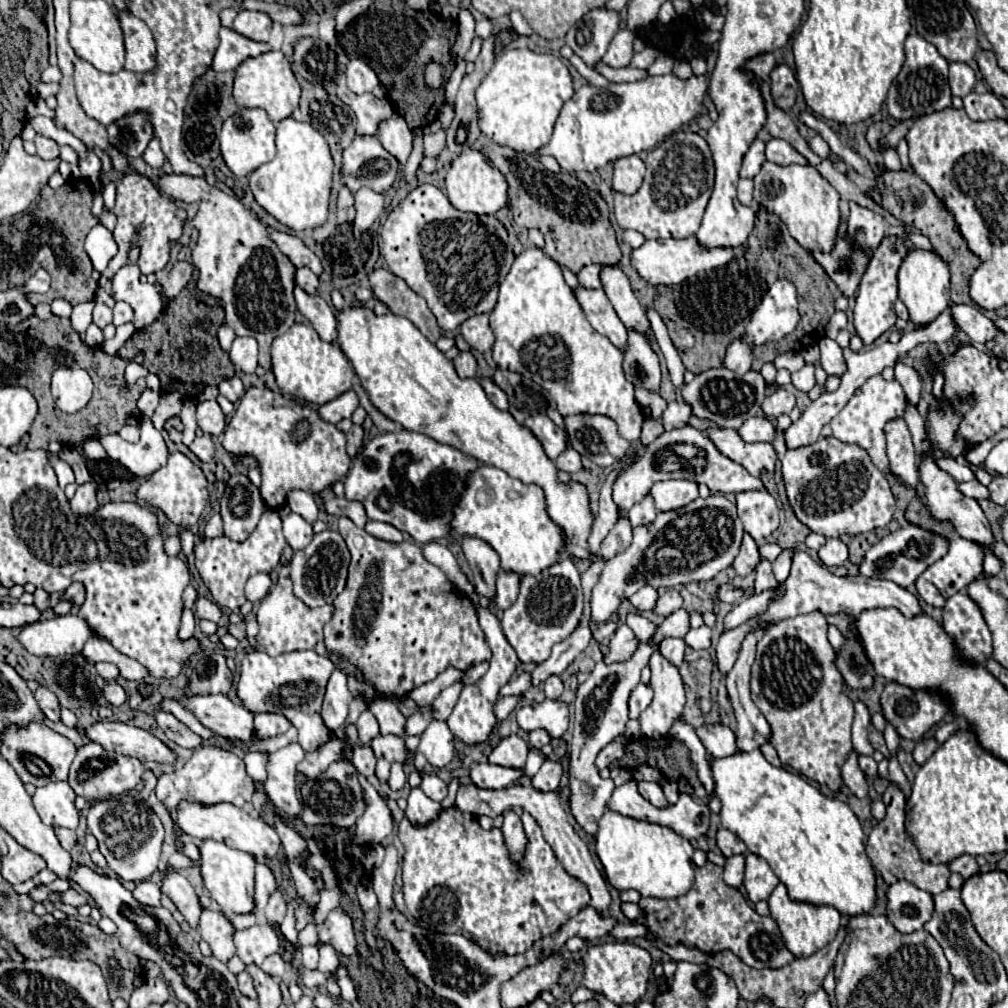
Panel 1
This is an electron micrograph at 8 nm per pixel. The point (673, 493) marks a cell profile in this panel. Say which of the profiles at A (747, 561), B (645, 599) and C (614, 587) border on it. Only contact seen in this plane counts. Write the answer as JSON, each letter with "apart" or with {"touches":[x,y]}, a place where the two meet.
{"A":"apart","B":"apart","C":{"touches":[679,508]}}

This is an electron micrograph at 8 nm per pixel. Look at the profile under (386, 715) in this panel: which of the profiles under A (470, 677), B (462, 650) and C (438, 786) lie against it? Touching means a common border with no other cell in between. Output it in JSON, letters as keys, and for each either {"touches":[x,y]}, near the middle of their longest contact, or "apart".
{"A":"apart","B":{"touches":[375,696]},"C":"apart"}

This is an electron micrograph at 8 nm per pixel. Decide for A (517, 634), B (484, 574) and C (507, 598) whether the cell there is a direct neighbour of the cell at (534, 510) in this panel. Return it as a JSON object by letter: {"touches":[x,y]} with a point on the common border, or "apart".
{"A":{"touches":[544,569]},"B":{"touches":[486,542]},"C":{"touches":[511,571]}}

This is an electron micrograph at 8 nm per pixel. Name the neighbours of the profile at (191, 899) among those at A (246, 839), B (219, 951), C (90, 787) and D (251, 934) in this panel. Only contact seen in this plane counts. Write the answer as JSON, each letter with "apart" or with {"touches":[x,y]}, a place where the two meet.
{"A":"apart","B":{"touches":[198,919]},"C":"apart","D":"apart"}

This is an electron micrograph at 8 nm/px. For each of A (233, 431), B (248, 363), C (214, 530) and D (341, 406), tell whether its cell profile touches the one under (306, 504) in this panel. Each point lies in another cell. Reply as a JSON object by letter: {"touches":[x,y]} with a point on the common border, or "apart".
{"A":{"touches":[299,489]},"B":"apart","C":"apart","D":"apart"}

